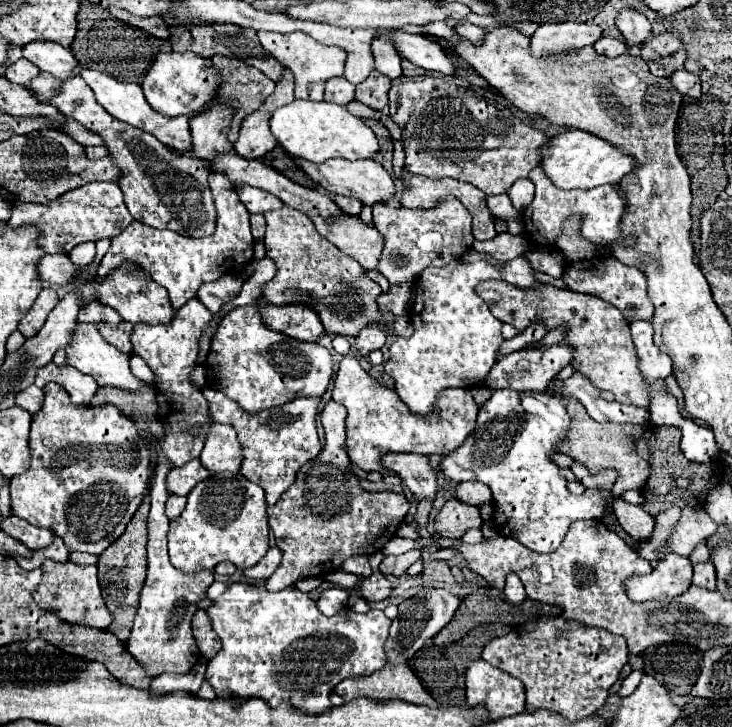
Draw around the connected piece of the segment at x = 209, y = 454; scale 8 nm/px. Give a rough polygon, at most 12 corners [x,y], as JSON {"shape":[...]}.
{"shape":[[204,424],[200,462],[212,474],[240,472],[232,426]]}

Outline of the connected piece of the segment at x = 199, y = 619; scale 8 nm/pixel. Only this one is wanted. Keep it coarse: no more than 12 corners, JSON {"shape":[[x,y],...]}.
{"shape":[[206,610],[194,614],[196,644],[210,660],[220,650],[220,638]]}

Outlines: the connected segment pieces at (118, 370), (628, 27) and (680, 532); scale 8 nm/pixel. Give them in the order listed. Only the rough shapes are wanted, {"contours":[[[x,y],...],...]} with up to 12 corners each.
{"contours":[[[76,326],[68,364],[98,386],[136,394],[130,356],[96,326]],[[622,8],[616,26],[628,46],[652,38],[640,10]],[[684,508],[660,550],[690,556],[716,522],[702,508]]]}

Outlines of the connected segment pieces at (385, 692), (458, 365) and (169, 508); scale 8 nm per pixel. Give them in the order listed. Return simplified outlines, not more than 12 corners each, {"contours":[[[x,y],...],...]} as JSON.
{"contours":[[[406,664],[346,678],[334,688],[358,696],[438,706]],[[524,256],[428,266],[384,372],[432,416],[488,378],[502,322],[482,280],[536,288]],[[170,496],[166,502],[168,518],[180,516],[186,498]]]}

